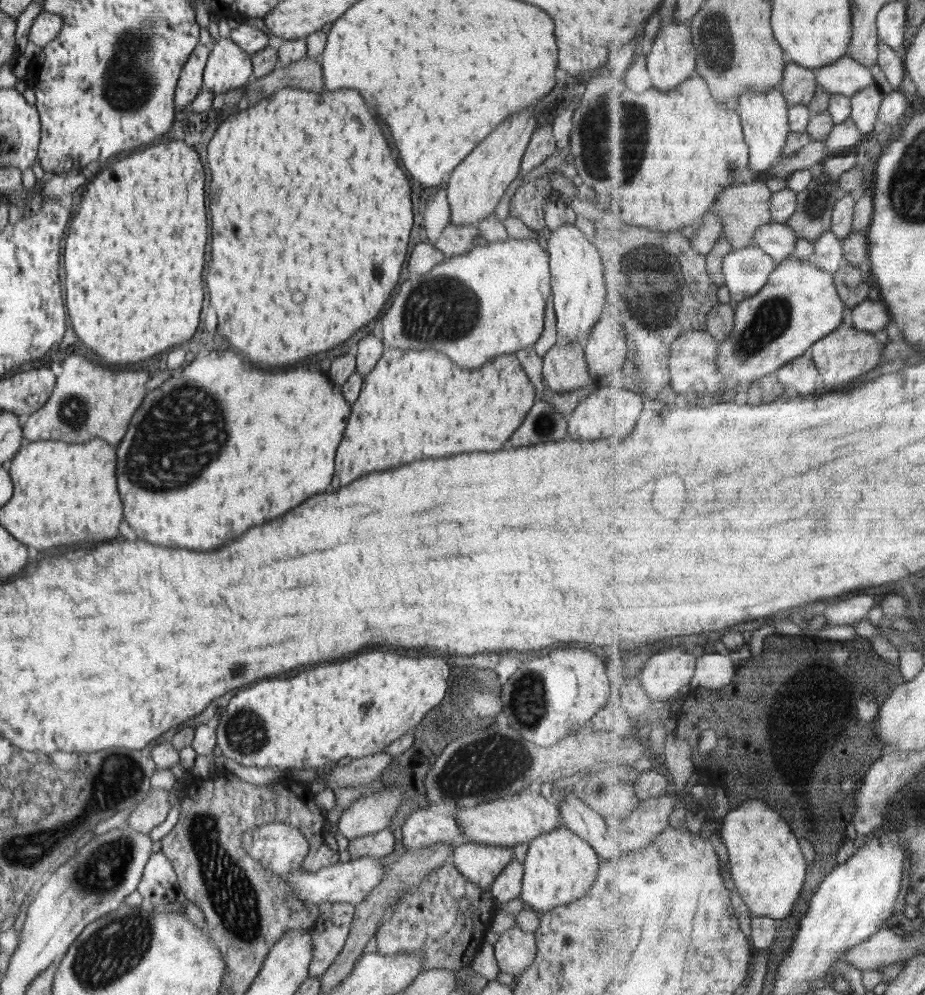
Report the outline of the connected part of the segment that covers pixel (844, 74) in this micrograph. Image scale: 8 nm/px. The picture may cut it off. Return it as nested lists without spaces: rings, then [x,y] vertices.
[[[850,55],[836,64],[816,69],[816,73],[821,86],[834,94],[847,94],[853,97],[876,84],[872,68]]]

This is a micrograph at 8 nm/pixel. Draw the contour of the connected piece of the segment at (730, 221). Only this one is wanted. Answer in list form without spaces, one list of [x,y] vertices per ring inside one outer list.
[[[754,180],[750,184],[728,187],[716,201],[712,211],[721,214],[725,222],[725,236],[737,249],[754,246],[757,230],[774,222],[771,202],[775,194],[767,182]]]

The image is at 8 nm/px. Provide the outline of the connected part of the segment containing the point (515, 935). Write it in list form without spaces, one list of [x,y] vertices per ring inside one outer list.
[[[517,925],[503,932],[494,945],[494,954],[499,966],[499,970],[507,972],[510,975],[519,975],[524,969],[528,968],[535,959],[537,946],[534,939],[534,934],[522,931]]]

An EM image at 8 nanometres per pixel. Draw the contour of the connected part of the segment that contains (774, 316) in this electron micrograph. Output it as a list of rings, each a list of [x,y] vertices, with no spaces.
[[[795,257],[777,267],[772,280],[755,297],[741,301],[737,308],[737,322],[730,337],[721,341],[719,367],[730,385],[750,387],[769,374],[777,374],[783,366],[810,353],[811,348],[823,338],[830,336],[844,324],[847,302],[839,291],[835,275],[817,264]]]

